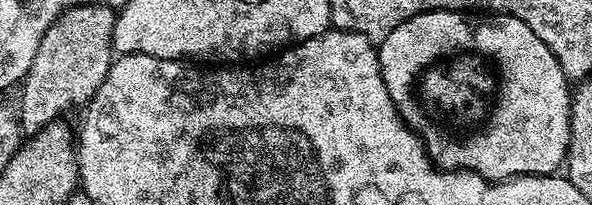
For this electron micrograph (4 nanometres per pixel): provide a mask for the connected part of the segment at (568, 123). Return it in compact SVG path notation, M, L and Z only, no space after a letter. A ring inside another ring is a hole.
M496 16L490 24L482 26L476 36L476 44L500 60L504 69L504 93L496 118L484 123L484 114L488 114L488 94L492 94L492 82L496 74L484 70L480 58L460 58L448 66L448 114L442 120L448 129L448 162L456 168L471 170L489 180L519 178L522 174L556 174L565 165L568 157L568 145L572 139L572 116L574 98L570 93L570 79L564 75L554 52L526 28L522 20L511 16ZM476 129L484 129L476 134Z

